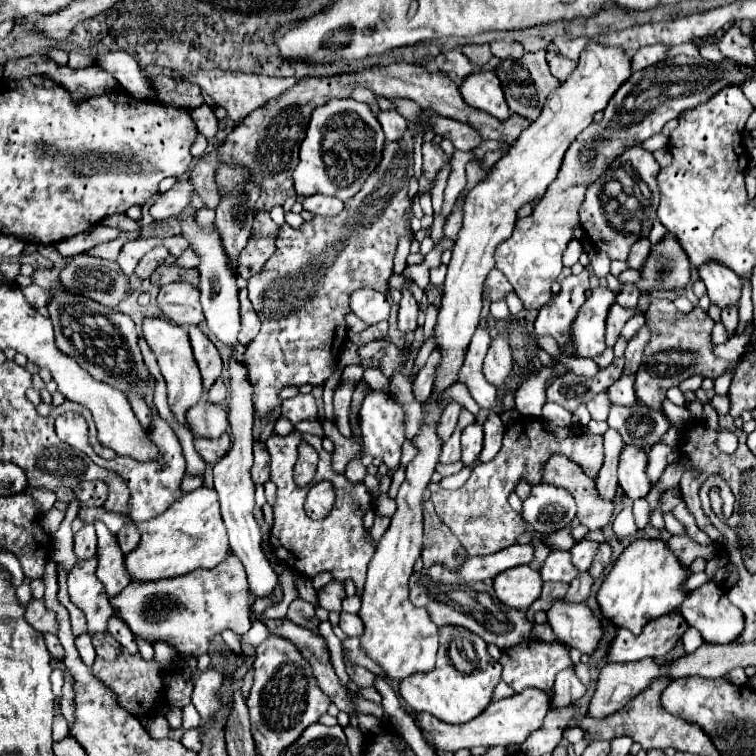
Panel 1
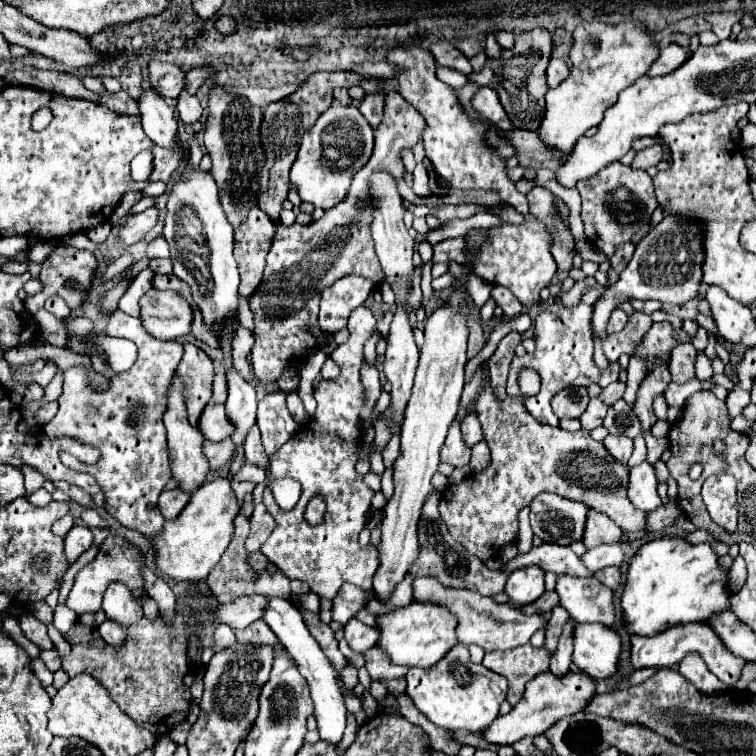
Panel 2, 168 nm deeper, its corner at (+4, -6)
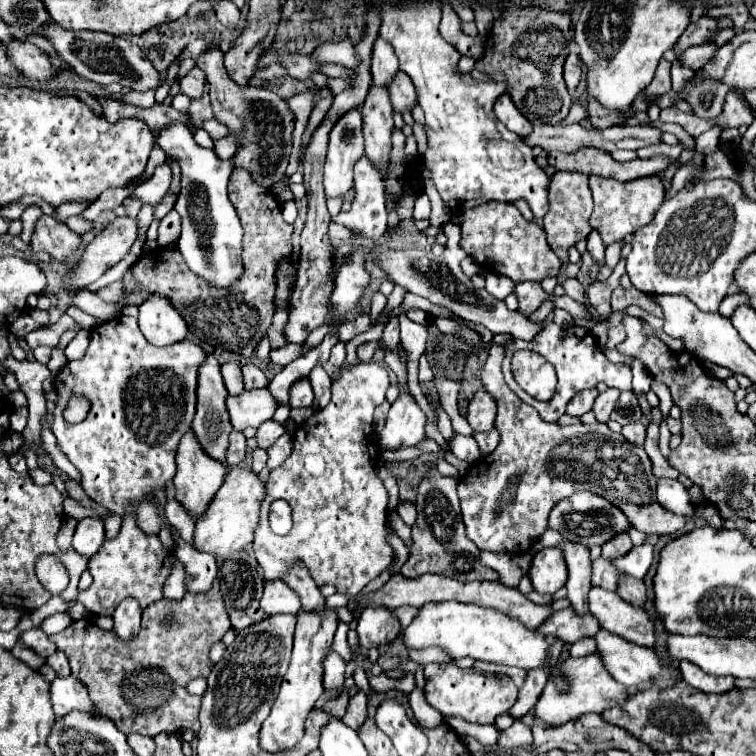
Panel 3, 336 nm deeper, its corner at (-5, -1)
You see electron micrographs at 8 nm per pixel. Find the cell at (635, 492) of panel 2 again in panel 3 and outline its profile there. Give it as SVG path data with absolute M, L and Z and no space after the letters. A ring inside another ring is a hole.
M661 478L657 480L657 500L663 504L663 508L681 514L685 518L695 516L697 504L691 500L687 488L679 480Z

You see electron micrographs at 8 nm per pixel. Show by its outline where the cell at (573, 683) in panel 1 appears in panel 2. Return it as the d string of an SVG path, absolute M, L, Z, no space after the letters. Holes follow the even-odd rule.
M570 619L568 625L564 627L564 633L558 641L558 649L554 651L552 659L550 659L550 671L558 677L570 673L570 665L572 665L572 627L574 621Z

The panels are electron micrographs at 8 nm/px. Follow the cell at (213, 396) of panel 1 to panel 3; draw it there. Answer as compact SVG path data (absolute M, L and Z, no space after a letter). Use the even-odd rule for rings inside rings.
M237 362L221 364L221 374L223 374L223 382L231 396L243 392L243 376L241 376L241 366Z

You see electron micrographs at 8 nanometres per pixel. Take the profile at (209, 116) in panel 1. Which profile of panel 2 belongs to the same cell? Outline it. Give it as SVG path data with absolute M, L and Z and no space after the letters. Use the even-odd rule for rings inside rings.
M182 91L178 95L178 115L186 125L194 125L202 117L202 107L196 95L190 95L188 91Z

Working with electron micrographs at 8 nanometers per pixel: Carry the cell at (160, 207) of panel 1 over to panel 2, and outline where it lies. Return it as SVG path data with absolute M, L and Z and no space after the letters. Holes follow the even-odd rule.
M156 205L142 211L142 213L136 213L136 215L128 217L124 227L118 231L120 243L128 247L128 245L140 241L156 225L156 221L158 221L158 207Z

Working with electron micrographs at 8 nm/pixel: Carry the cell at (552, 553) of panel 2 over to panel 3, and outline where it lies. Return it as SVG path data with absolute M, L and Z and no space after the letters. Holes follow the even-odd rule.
M597 558L593 562L593 586L599 586L599 588L605 588L605 590L611 590L611 592L617 592L617 586L619 586L619 580L623 578L625 574L619 572L619 568L615 568L609 560L605 558Z

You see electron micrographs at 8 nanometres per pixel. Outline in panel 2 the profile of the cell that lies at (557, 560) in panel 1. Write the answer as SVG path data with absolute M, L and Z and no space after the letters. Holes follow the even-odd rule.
M558 575L556 593L560 597L560 605L570 613L570 617L578 623L614 623L614 605L612 591L604 587L594 577L568 577Z

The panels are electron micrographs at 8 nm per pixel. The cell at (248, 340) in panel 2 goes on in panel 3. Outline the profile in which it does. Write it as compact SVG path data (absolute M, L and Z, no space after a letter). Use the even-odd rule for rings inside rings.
M253 364L243 366L243 378L245 378L245 390L253 390L253 388L263 388L269 384L269 378L265 376L265 372Z

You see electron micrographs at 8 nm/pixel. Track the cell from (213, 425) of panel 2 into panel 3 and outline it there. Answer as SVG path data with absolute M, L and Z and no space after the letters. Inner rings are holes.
M269 388L249 390L239 396L227 398L227 410L235 430L245 430L247 426L257 428L265 420L271 420L277 408L279 408L279 402L269 392Z

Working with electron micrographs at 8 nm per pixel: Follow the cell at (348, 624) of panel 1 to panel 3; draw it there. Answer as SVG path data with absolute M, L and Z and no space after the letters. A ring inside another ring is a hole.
M369 606L357 620L359 644L365 650L393 642L399 636L399 632L401 632L399 618L393 614L393 610L385 606Z

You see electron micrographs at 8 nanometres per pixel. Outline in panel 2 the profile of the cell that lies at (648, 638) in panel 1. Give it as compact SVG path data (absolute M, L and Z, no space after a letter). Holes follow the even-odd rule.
M680 623L678 627L668 627L666 631L660 631L658 635L652 637L640 637L640 635L630 635L630 663L634 669L644 669L644 667L672 667L676 663L682 661L682 657L688 651L698 651L708 669L726 685L726 687L734 687L740 681L740 673L744 667L744 661L738 659L736 655L732 655L722 641L714 635L714 631L706 625L706 623Z

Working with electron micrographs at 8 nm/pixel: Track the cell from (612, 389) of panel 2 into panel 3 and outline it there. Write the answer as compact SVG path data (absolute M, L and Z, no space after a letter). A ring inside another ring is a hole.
M609 388L607 392L603 392L603 394L597 396L597 400L595 400L593 408L591 408L591 412L593 412L595 418L597 418L597 422L603 422L603 424L609 422L609 414L613 412L613 408L615 408L615 400L619 398L619 394L621 394L619 390Z

